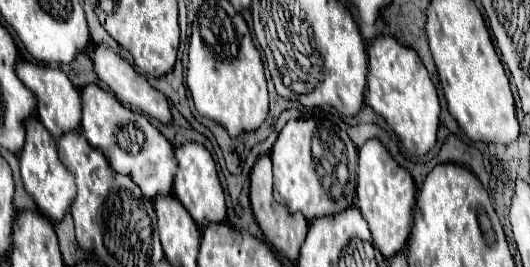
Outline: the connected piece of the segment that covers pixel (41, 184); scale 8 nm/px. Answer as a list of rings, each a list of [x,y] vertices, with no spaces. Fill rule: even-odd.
[[[36,117],[26,119],[24,127],[26,127],[26,143],[20,151],[20,171],[24,189],[34,197],[40,213],[44,213],[50,221],[60,221],[76,195],[74,179],[60,163],[56,141],[52,139],[52,135],[48,135],[48,129]]]

